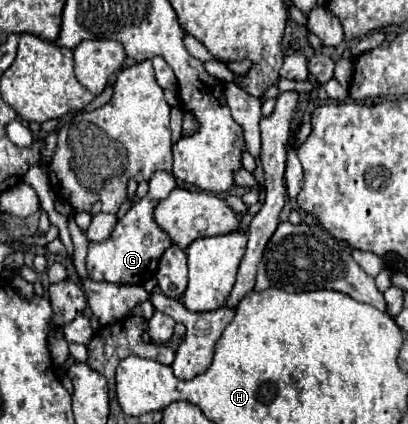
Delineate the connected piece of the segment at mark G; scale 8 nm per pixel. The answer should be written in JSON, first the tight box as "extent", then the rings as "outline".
{"extent":[87,170,179,284],"outline":[[[159,170],[153,174],[153,178],[149,180],[147,196],[143,200],[139,200],[135,206],[131,206],[131,210],[117,222],[111,236],[105,242],[89,244],[87,272],[89,272],[91,280],[99,280],[99,282],[105,280],[105,282],[115,282],[115,284],[145,284],[147,280],[151,280],[155,276],[159,258],[173,242],[169,240],[169,234],[163,232],[155,224],[153,208],[159,204],[159,200],[169,196],[169,192],[177,186],[179,184],[171,172]]]}

